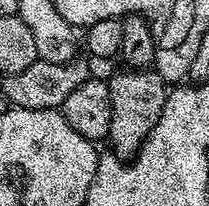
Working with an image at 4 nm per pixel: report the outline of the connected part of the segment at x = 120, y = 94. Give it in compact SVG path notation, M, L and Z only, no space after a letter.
M123 70L108 80L108 89L112 99L110 130L107 143L112 144L111 151L121 160L128 162L143 148L145 140L162 118L164 103L168 101L166 81L155 70Z

